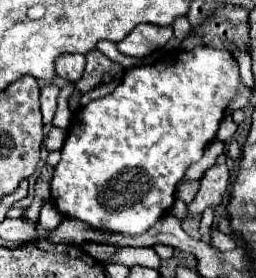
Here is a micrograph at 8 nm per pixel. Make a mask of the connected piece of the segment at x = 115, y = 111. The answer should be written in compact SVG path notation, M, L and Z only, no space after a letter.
M198 47L194 51L176 49L152 65L130 67L122 83L106 97L82 107L68 127L68 139L62 147L62 159L52 177L52 203L64 217L80 219L94 229L142 235L176 201L176 185L186 169L202 157L206 143L216 139L220 119L240 85L238 63L228 51Z

